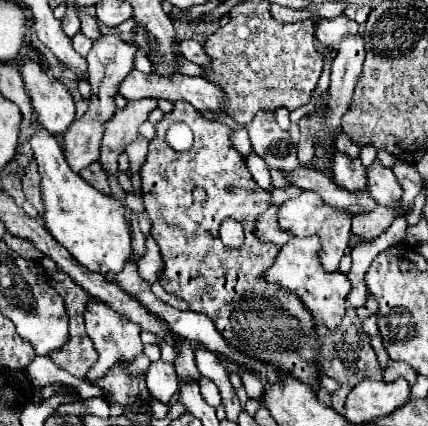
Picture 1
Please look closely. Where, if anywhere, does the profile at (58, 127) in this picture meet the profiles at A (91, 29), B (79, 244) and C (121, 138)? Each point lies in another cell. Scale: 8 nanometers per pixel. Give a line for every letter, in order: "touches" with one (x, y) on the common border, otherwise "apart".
A: apart
B: touches (48, 130)
C: apart

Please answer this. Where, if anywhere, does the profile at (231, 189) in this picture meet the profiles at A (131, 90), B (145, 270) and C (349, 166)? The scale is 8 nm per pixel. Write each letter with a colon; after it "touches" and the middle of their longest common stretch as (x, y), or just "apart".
A: touches (188, 103)
B: touches (160, 254)
C: apart

